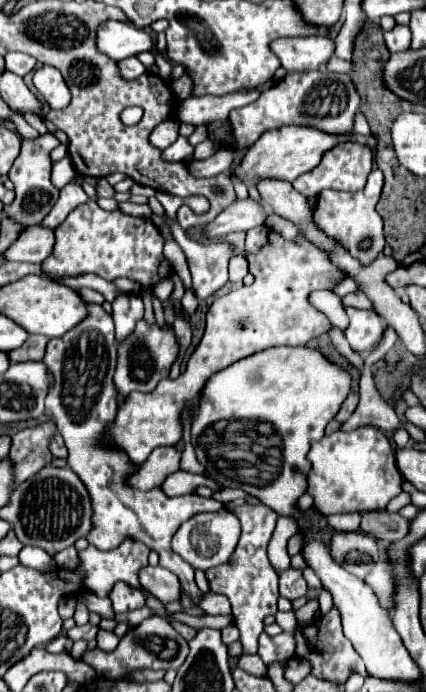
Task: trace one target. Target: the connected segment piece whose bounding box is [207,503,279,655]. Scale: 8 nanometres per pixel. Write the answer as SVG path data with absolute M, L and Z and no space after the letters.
M251 503L235 507L233 515L241 521L239 545L233 553L231 563L209 569L207 579L209 579L213 593L221 593L221 595L229 597L231 607L233 607L235 625L241 631L243 655L253 655L253 653L257 653L257 641L259 641L259 635L263 633L265 617L277 613L277 599L279 599L279 593L277 593L279 581L277 579L279 577L267 559L267 545L269 545L269 539L271 539L271 533L275 529L279 515L265 505L251 505Z

